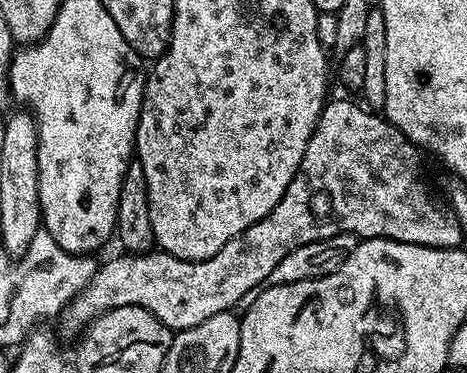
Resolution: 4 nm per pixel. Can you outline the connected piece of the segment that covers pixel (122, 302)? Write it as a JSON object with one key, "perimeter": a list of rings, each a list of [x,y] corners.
{"perimeter":[[[153,251],[148,254],[119,255],[120,257],[112,259],[102,264],[95,270],[85,290],[77,293],[65,308],[62,315],[64,325],[68,329],[78,329],[85,327],[109,309],[128,305],[142,305],[148,309],[163,325],[168,329],[176,331],[176,271],[172,265],[176,265],[176,256],[163,251]]]}

